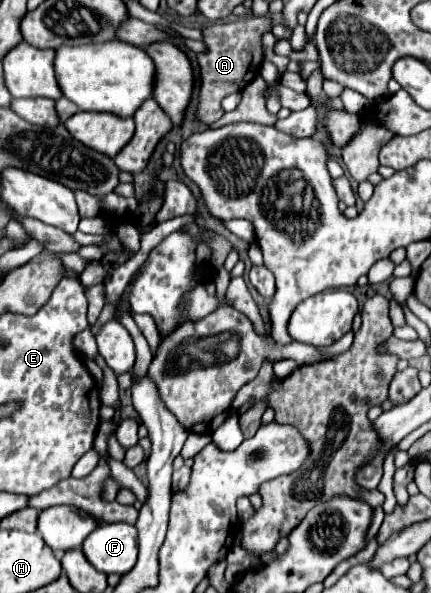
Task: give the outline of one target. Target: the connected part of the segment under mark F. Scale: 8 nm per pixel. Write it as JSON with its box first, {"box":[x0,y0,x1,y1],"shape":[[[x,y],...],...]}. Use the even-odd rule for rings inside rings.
{"box":[82,521,138,575],"shape":[[[124,521],[104,523],[82,543],[86,559],[102,573],[124,575],[136,565],[138,531]]]}

